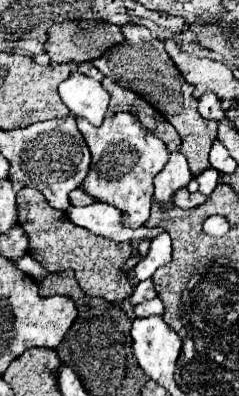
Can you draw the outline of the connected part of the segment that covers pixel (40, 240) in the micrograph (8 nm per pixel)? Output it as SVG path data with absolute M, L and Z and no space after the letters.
M22 187L18 191L16 203L18 203L18 225L28 235L28 255L34 257L34 261L38 261L48 273L72 269L80 289L86 295L102 297L112 303L120 303L126 297L130 297L132 285L126 273L122 271L124 261L132 255L130 241L118 243L72 225L66 213L52 209L44 201L44 195L36 189Z

